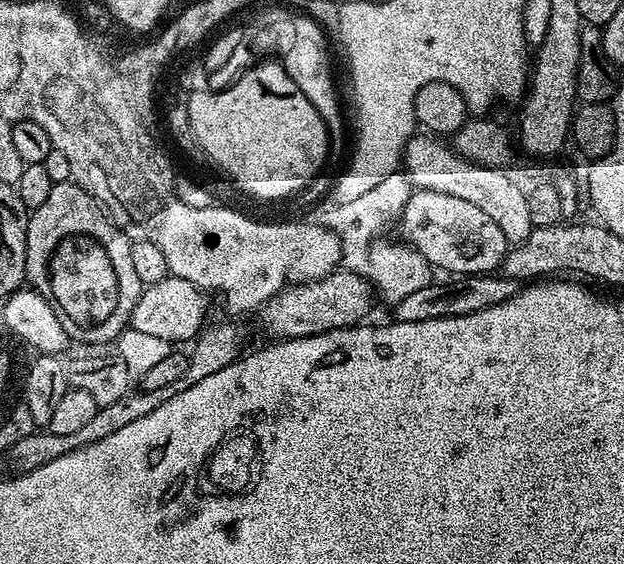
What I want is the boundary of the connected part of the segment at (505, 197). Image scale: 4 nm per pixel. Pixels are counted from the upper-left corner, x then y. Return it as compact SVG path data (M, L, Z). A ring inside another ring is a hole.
M432 134L413 135L404 148L403 171L407 172L413 189L438 190L438 194L450 194L479 206L483 212L490 214L498 222L502 234L506 234L509 245L523 243L526 230L532 228L530 206L525 185L520 185L514 177L501 167L488 167L476 164L460 156L452 146L443 144L443 139Z

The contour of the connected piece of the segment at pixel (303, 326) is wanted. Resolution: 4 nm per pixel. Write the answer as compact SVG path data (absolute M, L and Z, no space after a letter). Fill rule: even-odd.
M339 268L322 280L309 280L306 283L285 285L284 290L261 305L258 317L260 316L260 324L265 332L276 340L317 336L318 333L329 332L332 329L349 328L357 325L363 321L360 319L369 314L374 298L376 300L376 292L369 281L352 273L352 271Z

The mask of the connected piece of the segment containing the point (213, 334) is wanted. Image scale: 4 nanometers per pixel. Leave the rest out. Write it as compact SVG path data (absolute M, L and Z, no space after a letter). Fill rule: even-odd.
M218 324L211 328L203 329L191 345L192 352L189 353L188 364L185 373L175 382L163 387L162 390L130 390L118 402L110 402L97 407L94 419L77 430L75 434L54 434L47 430L35 430L28 436L19 440L18 450L20 450L20 468L21 473L30 470L38 470L38 466L46 466L46 462L54 462L54 458L62 458L62 454L78 450L90 442L98 442L106 438L106 434L114 434L114 430L122 430L129 422L135 422L136 419L142 418L145 414L150 414L150 410L158 410L162 402L170 402L175 395L188 390L190 386L202 382L203 378L208 378L216 374L219 370L225 369L226 366L239 359L242 349L242 336L239 330L232 324Z

